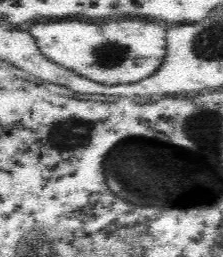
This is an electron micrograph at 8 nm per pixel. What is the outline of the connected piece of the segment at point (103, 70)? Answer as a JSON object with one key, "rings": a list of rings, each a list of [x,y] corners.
{"rings":[[[61,20],[51,24],[35,24],[29,33],[43,57],[79,77],[105,86],[135,84],[149,78],[161,66],[165,56],[166,30],[149,20],[119,20],[105,24]]]}

